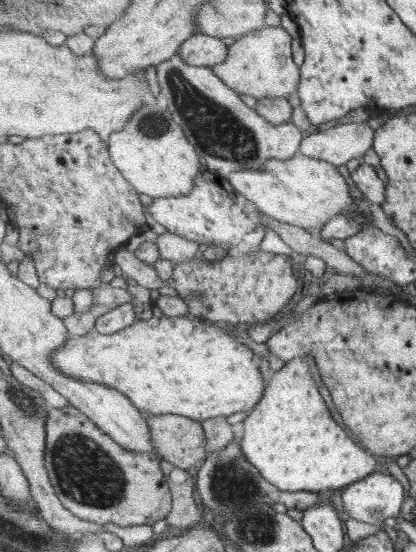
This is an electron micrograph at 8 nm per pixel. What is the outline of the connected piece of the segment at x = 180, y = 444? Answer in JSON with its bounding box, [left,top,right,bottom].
[143,413,208,470]

